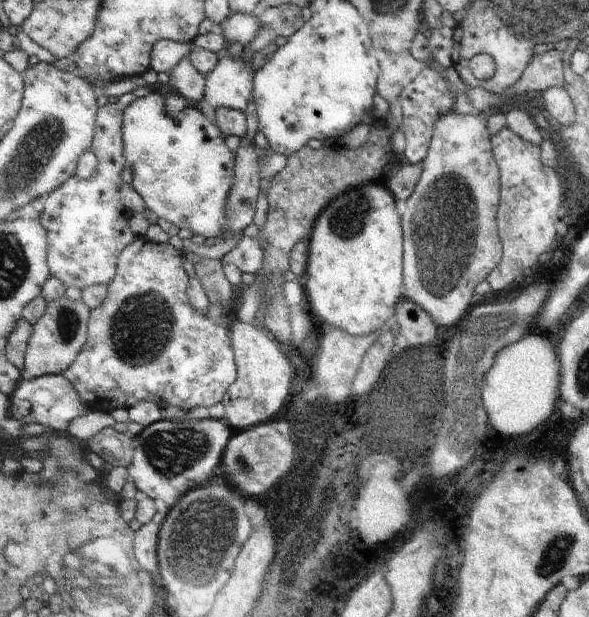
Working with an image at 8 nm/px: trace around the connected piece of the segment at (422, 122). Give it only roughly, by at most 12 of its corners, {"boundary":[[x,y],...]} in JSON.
{"boundary":[[431,67],[399,94],[404,157],[427,157],[435,124],[454,110],[447,81]]}

